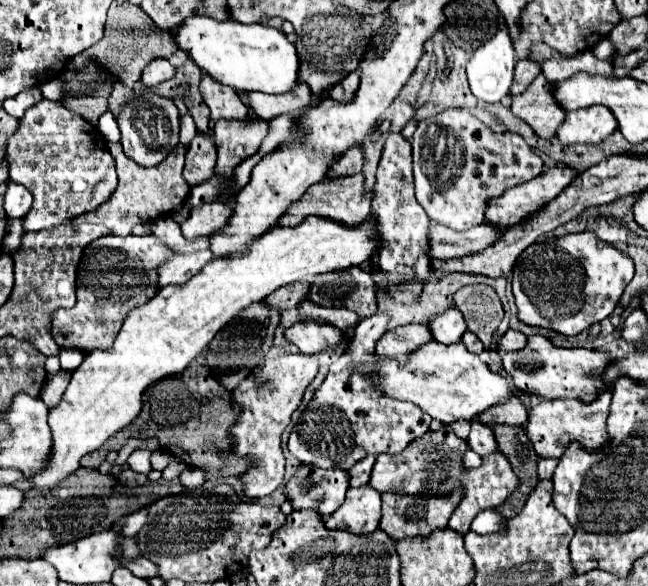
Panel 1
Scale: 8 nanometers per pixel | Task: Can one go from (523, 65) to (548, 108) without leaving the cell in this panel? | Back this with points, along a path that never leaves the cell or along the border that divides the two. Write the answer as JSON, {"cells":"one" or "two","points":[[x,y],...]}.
{"cells":"two","points":[[513,95],[524,93],[527,90],[527,87],[530,86],[530,84],[532,84],[532,82],[536,79],[536,76],[542,73]]}

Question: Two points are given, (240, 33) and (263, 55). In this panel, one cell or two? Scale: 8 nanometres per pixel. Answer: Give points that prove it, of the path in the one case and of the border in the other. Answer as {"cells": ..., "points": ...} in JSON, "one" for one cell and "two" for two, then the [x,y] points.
{"cells":"one","points":[[263,48]]}

